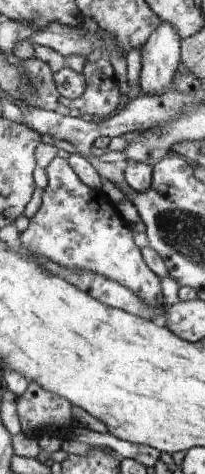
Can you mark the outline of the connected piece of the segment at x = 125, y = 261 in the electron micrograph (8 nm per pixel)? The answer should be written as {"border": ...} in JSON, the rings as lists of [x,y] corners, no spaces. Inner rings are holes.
{"border":[[[56,156],[45,168],[45,172],[48,184],[44,188],[41,208],[29,220],[28,228],[21,235],[24,247],[33,255],[55,261],[67,269],[91,271],[103,275],[129,287],[129,290],[142,298],[144,304],[147,303],[150,307],[159,306],[164,298],[161,279],[145,262],[142,248],[135,244],[133,229],[121,217],[111,200],[106,195],[101,194],[100,191],[87,186],[66,158]]]}

